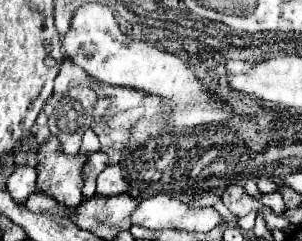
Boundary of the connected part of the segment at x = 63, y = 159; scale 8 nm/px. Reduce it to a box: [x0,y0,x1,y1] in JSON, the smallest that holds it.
[36,136,88,206]

